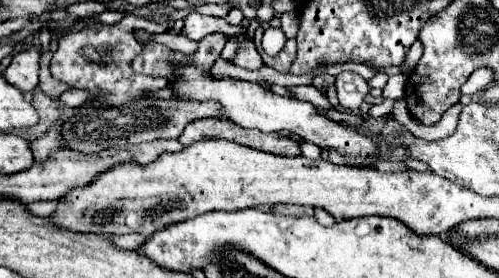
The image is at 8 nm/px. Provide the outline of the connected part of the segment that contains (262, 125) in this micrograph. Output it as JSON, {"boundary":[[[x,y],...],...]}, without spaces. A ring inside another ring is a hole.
{"boundary":[[[195,68],[179,70],[177,76],[179,76],[179,80],[177,80],[177,84],[173,84],[173,90],[181,98],[191,98],[191,100],[199,100],[199,102],[201,100],[221,102],[223,116],[237,122],[243,128],[255,128],[261,132],[287,130],[287,132],[299,134],[303,140],[313,142],[321,148],[335,148],[335,150],[347,154],[349,160],[345,164],[353,164],[353,166],[371,166],[371,160],[377,158],[377,154],[375,154],[377,146],[367,136],[357,134],[353,128],[341,126],[341,124],[325,118],[309,102],[301,102],[297,98],[283,98],[283,96],[273,94],[271,90],[263,90],[259,84],[251,84],[251,82],[243,82],[243,80],[235,80],[235,78],[215,80],[215,78],[211,78],[211,74],[195,70]]]}

